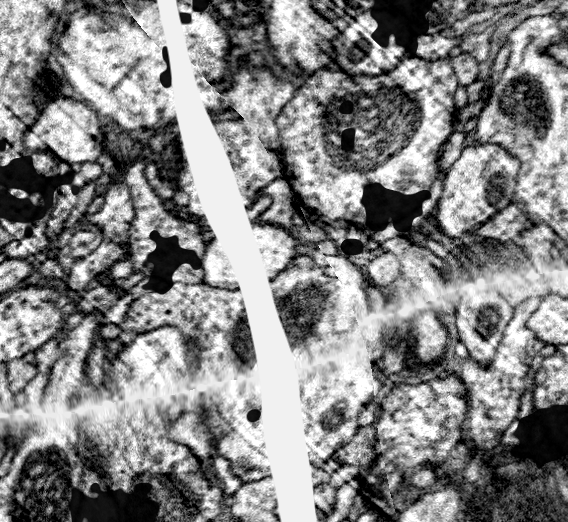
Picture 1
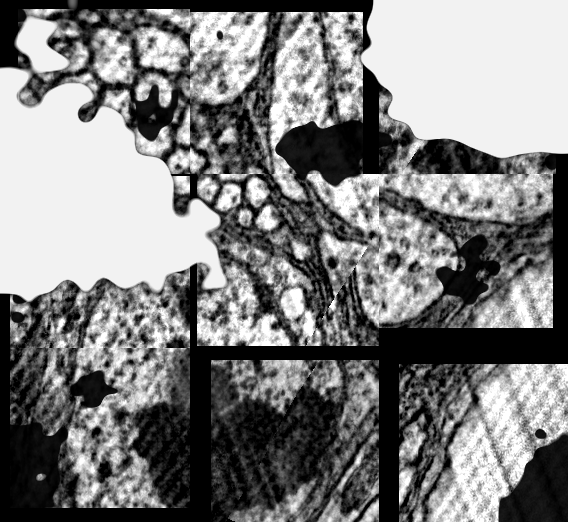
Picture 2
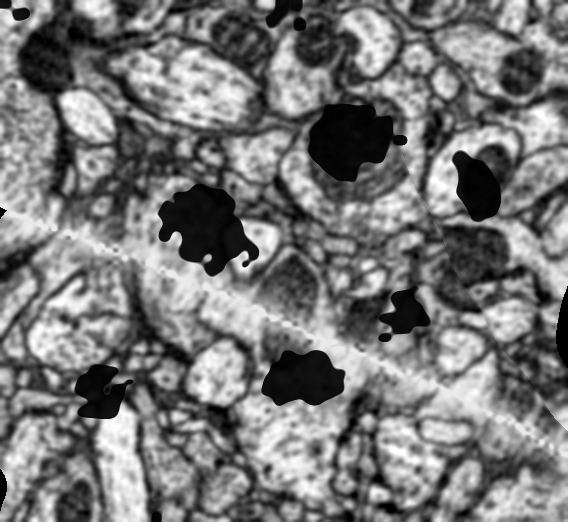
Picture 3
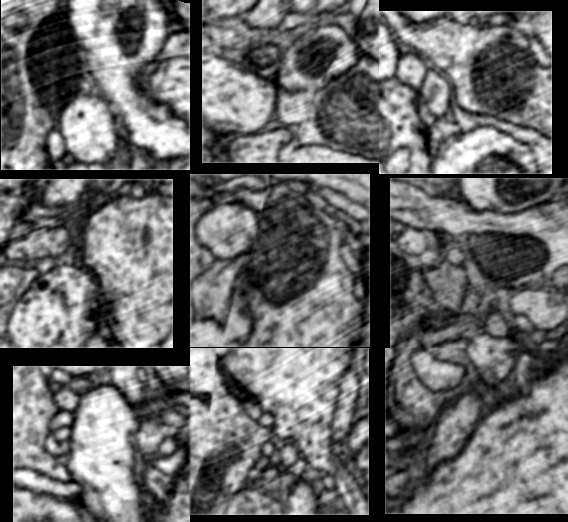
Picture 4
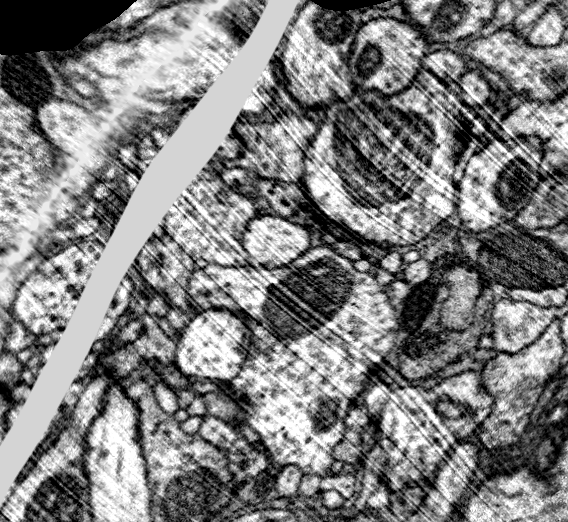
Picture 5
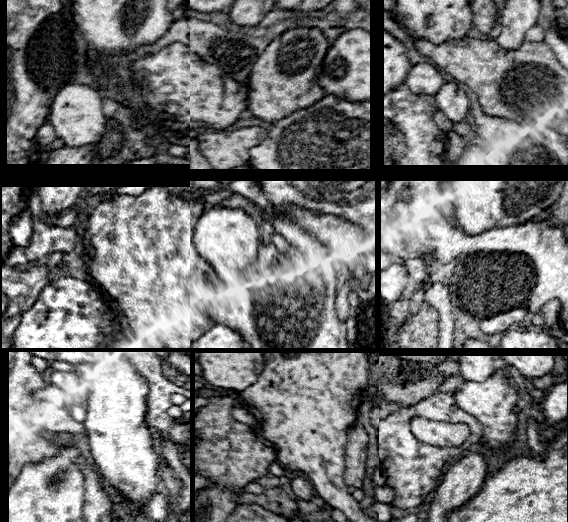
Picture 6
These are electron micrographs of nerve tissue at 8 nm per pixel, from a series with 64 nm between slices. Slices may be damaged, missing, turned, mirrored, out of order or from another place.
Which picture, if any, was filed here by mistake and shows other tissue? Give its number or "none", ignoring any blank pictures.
2

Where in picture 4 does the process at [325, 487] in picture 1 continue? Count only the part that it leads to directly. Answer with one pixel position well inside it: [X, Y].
[289, 457]

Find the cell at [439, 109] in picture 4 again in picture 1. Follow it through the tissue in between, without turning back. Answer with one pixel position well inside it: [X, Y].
[467, 69]

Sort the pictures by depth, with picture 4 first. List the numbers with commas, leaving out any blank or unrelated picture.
4, 6, 3, 5, 1

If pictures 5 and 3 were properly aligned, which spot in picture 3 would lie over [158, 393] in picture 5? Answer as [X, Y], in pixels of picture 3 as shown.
[156, 412]

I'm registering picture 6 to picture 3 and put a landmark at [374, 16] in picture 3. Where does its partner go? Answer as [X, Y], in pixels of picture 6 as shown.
[364, 39]

